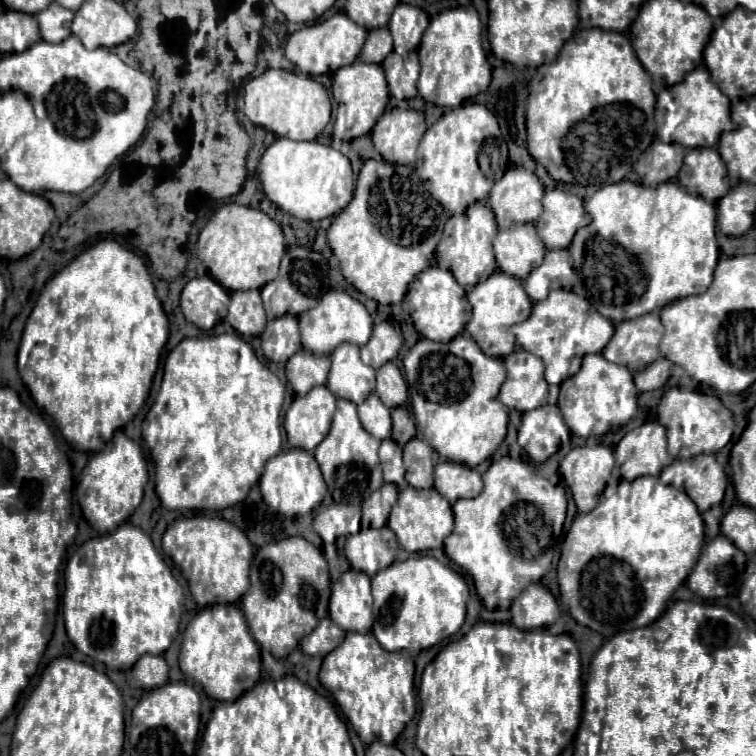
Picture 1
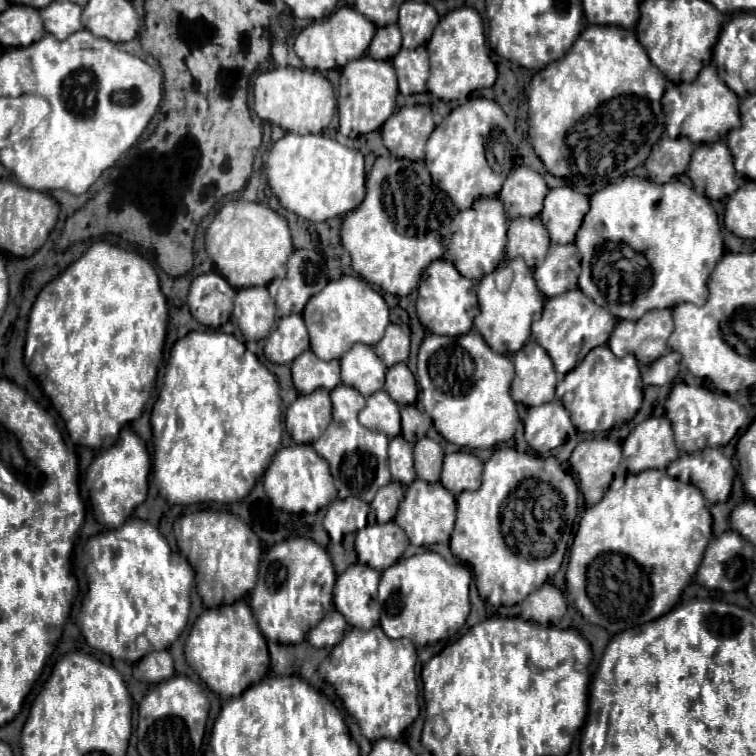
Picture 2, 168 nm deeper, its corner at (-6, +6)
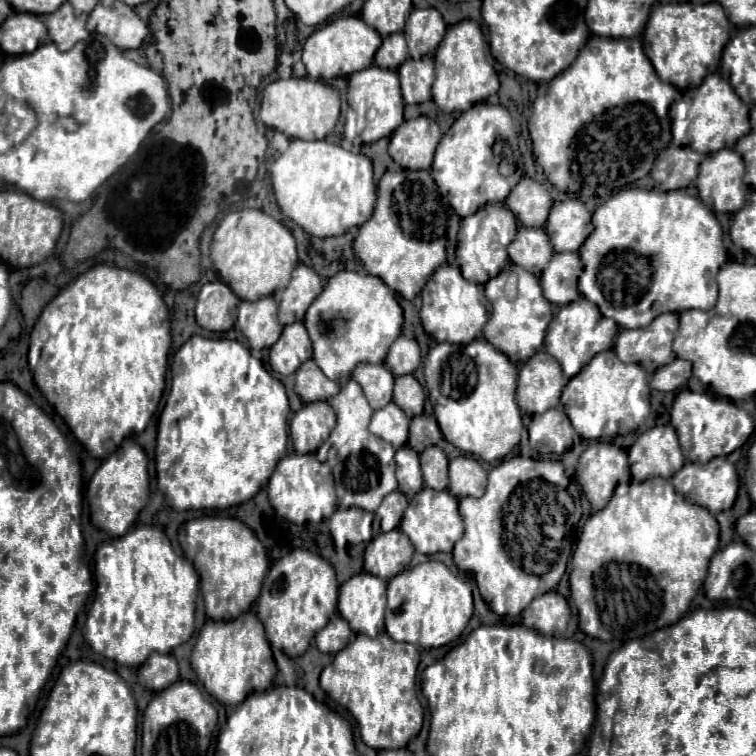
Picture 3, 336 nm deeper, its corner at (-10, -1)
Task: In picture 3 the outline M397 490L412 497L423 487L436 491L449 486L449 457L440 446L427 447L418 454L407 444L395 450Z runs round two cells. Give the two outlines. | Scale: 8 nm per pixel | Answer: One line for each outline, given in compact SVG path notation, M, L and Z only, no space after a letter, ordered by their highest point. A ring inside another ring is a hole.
M407 444L395 450L395 476L398 482L397 490L412 497L423 489L423 475L419 461L419 454Z
M440 446L427 447L419 454L423 484L436 491L449 486L449 457Z

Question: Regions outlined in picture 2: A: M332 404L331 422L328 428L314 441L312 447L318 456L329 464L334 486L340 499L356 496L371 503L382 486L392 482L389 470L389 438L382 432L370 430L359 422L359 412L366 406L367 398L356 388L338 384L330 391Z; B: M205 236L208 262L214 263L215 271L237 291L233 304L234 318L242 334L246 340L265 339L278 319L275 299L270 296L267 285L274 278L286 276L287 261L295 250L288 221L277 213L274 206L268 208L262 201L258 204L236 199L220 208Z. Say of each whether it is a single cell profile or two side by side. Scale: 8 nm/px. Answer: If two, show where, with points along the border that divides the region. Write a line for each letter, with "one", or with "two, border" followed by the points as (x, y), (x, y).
A: one
B: two, border (266, 286), (252, 285), (236, 290)

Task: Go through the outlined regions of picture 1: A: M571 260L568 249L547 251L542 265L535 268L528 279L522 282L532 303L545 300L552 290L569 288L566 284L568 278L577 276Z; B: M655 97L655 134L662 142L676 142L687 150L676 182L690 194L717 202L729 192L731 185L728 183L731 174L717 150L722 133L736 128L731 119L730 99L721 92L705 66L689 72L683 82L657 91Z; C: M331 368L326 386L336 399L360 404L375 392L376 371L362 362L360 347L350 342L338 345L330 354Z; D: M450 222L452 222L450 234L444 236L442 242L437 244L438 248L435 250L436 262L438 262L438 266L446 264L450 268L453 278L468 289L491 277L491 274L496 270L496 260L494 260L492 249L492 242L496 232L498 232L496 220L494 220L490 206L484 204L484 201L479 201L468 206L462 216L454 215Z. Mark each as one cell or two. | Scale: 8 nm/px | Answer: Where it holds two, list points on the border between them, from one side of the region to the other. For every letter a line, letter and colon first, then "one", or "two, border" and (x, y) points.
A: one
B: two, border (716, 147), (701, 146), (692, 147), (687, 150)
C: one
D: one

